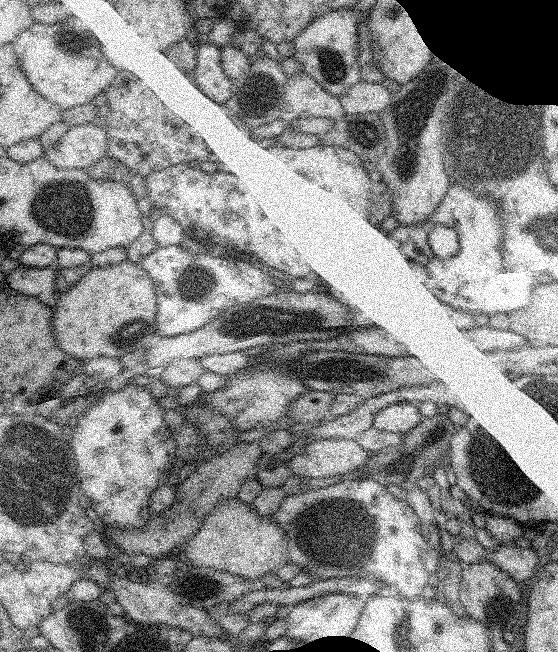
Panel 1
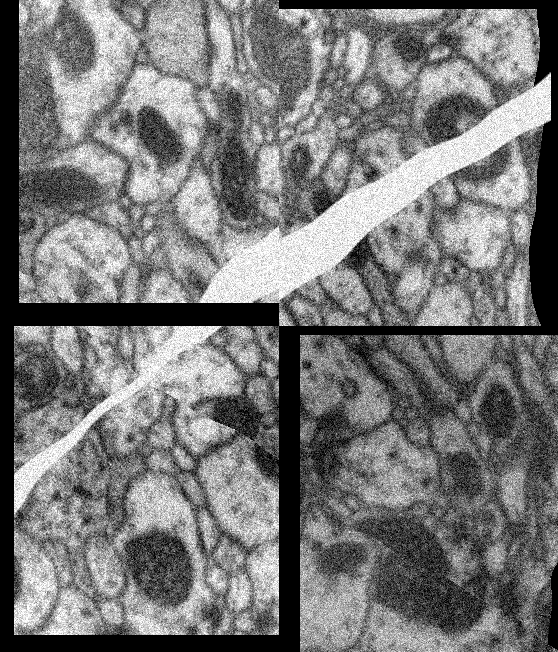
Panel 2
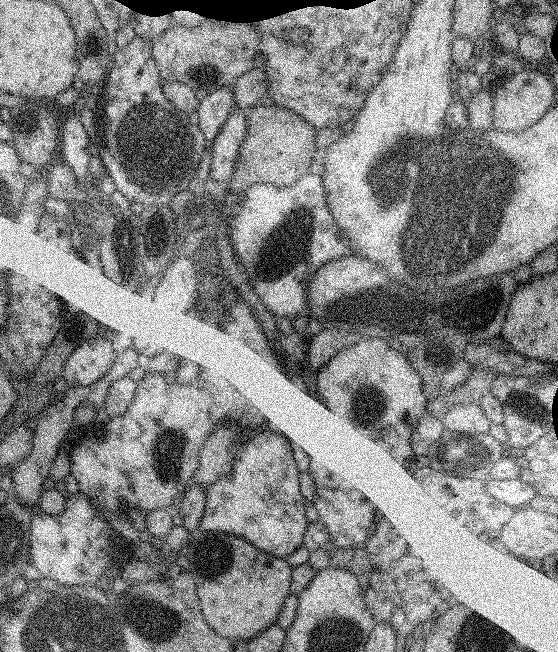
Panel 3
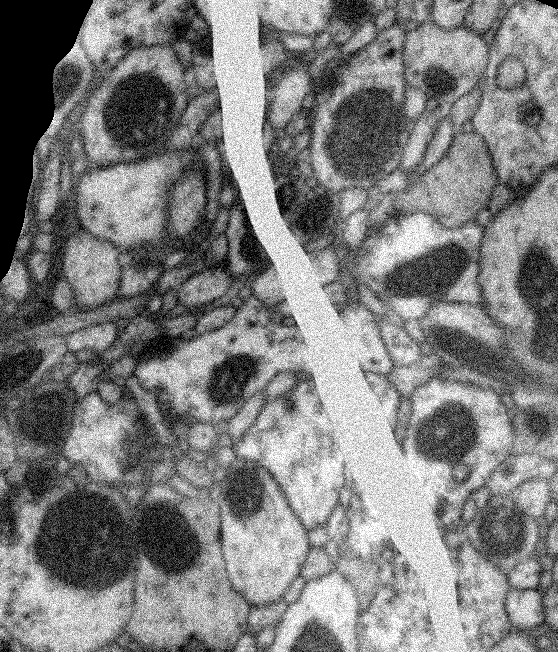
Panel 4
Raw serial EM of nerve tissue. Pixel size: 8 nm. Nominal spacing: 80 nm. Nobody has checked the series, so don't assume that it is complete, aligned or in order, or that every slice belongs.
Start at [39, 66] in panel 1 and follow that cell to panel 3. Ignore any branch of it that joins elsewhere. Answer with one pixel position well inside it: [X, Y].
[467, 646]

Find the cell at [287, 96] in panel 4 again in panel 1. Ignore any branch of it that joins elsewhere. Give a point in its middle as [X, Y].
[520, 565]

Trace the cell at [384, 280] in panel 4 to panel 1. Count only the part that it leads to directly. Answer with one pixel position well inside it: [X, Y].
[499, 284]

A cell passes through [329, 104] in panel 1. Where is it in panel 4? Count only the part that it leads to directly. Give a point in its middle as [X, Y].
[532, 495]

